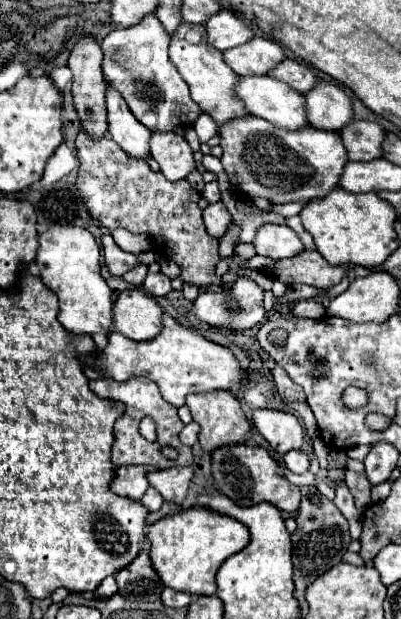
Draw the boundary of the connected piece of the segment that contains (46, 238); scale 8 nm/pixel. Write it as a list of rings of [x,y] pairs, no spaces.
[[[52,226],[40,234],[36,274],[60,300],[60,324],[72,334],[108,334],[112,326],[112,290],[100,274],[100,248],[94,236],[80,226]]]

